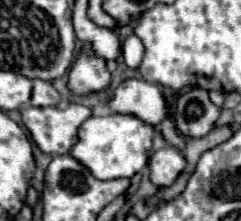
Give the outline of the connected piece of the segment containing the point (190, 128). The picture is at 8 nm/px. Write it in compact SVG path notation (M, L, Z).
M191 89L175 103L175 127L185 137L203 137L213 129L219 113L221 109L209 101L207 91Z

